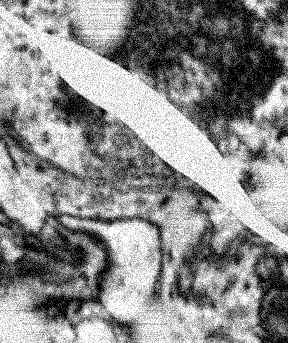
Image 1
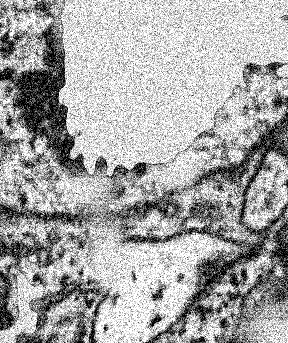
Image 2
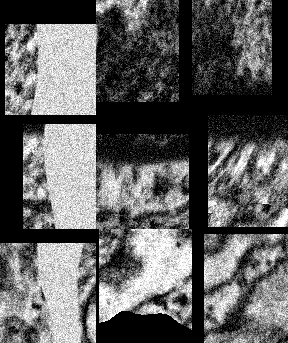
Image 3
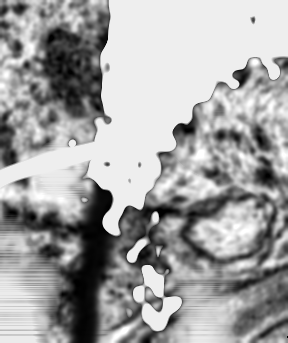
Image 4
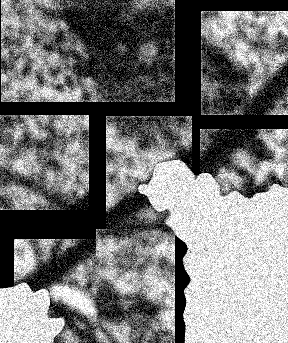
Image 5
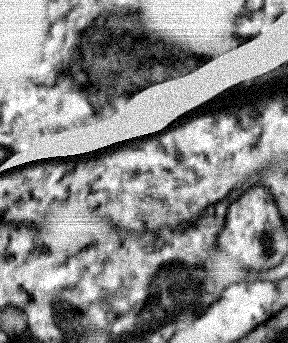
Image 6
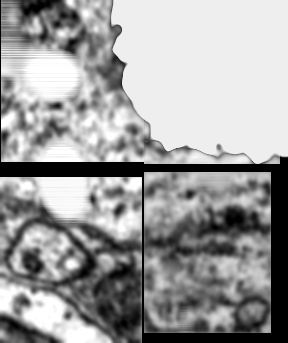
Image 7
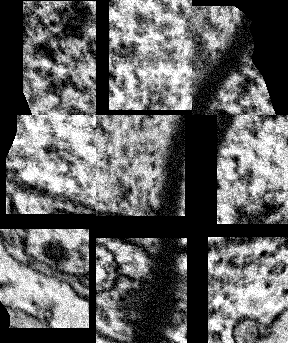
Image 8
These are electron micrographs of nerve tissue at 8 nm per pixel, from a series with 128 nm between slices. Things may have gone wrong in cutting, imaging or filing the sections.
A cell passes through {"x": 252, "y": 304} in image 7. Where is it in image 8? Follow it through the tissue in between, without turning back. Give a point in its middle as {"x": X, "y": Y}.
{"x": 246, "y": 332}

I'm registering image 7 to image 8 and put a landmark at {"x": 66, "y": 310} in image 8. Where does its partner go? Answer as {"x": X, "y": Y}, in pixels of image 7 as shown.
{"x": 47, "y": 322}

